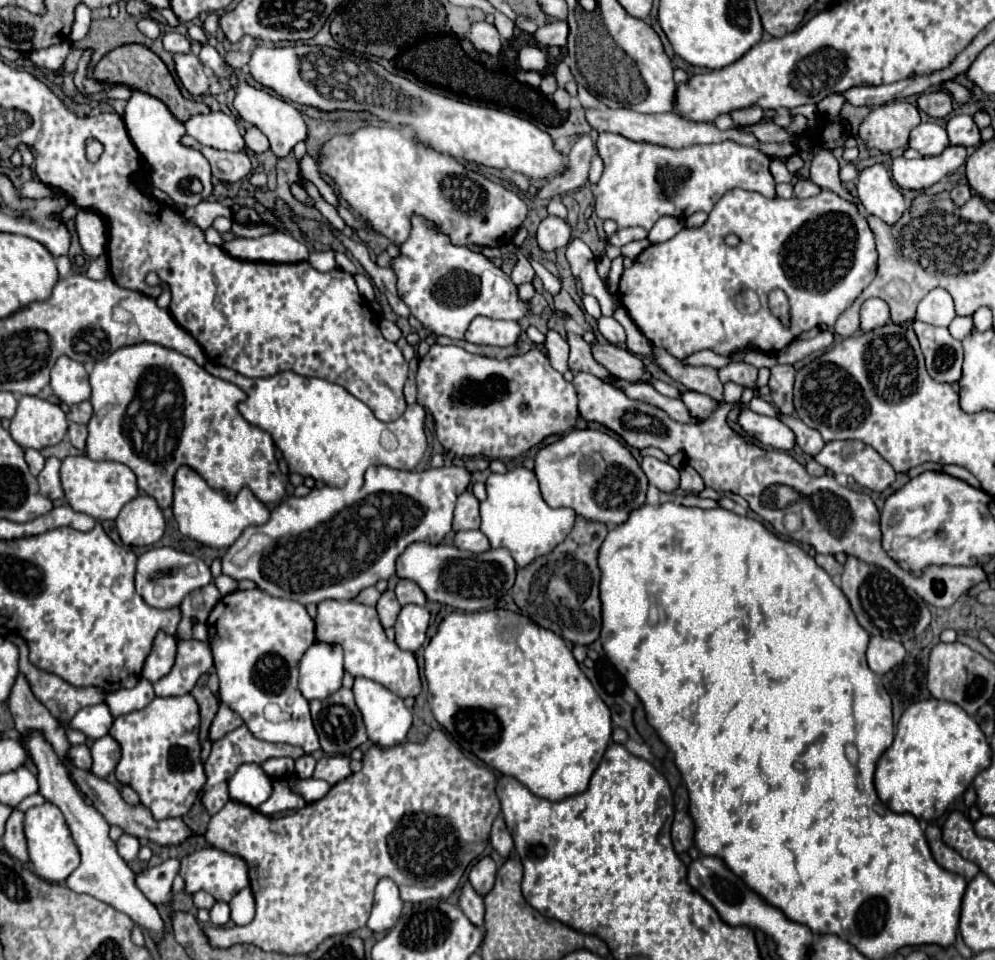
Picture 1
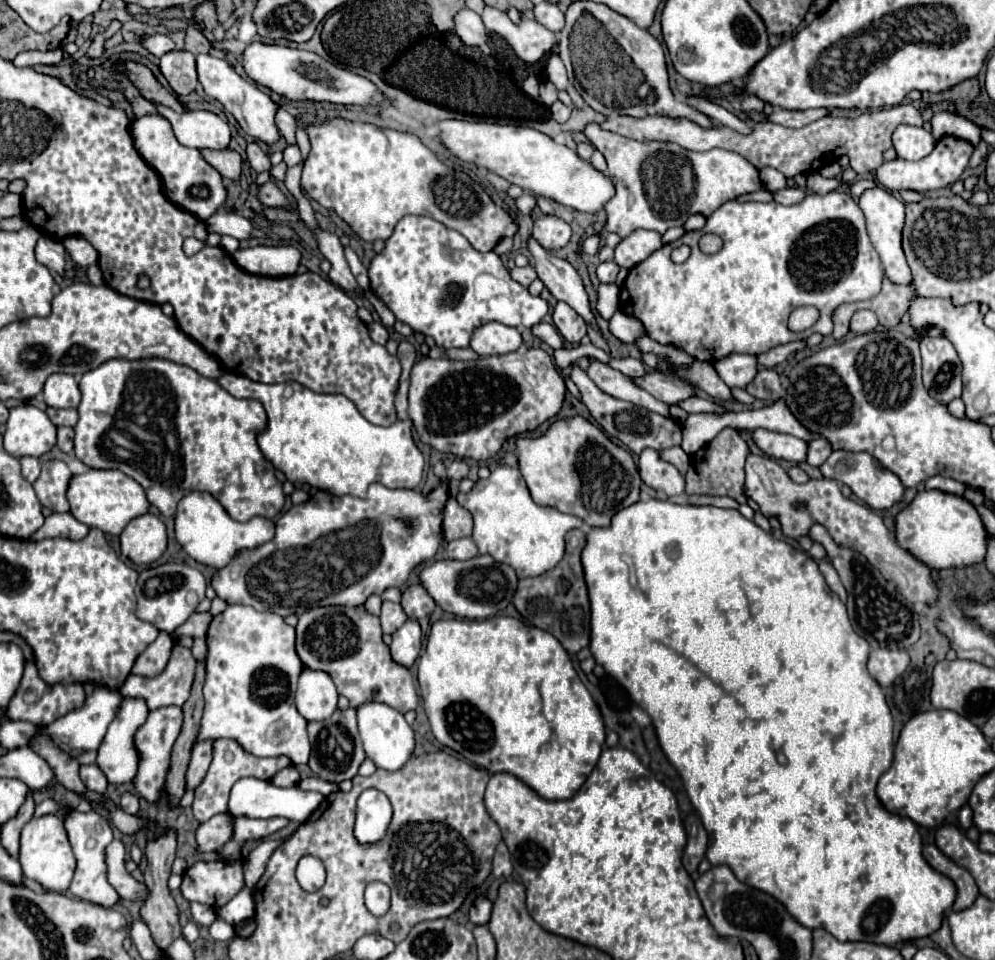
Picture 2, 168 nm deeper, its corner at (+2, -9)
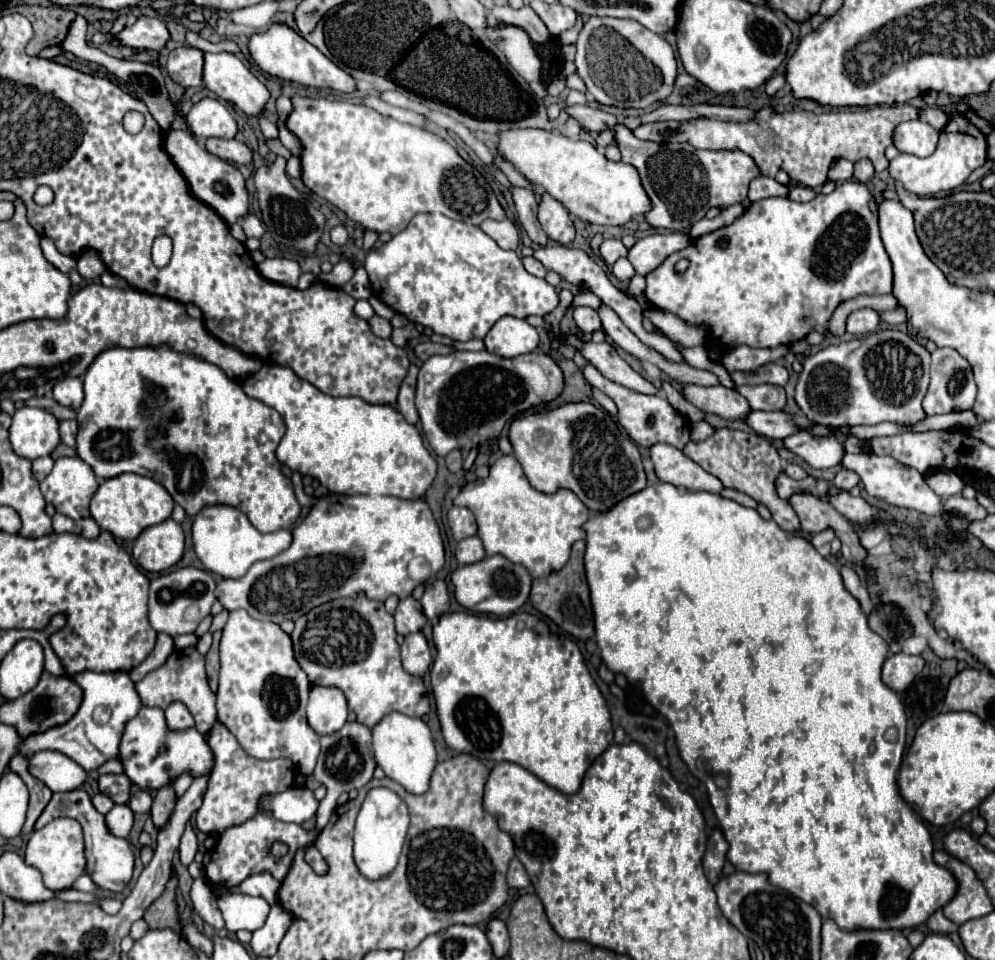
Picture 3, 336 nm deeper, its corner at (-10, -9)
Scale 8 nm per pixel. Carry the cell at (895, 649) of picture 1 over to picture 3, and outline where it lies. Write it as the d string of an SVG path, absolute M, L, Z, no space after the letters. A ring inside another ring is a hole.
M895 653L883 665L883 683L889 689L901 693L921 673L921 669L923 669L923 657Z

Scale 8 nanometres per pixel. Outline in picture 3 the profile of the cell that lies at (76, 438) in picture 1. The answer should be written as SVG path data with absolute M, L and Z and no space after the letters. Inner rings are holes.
M67 419L67 421L59 421L59 435L61 441L69 447L75 445L75 435L77 435L77 421L75 419Z

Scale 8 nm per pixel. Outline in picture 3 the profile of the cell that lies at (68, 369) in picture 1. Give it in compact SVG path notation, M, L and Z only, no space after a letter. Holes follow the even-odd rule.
M67 377L53 387L53 395L57 403L77 411L83 403L83 383L79 377Z

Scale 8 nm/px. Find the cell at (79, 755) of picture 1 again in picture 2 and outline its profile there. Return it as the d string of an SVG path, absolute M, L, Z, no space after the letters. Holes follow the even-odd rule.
M81 765L79 775L81 775L81 781L87 785L87 789L97 791L97 793L105 793L107 779L97 765Z

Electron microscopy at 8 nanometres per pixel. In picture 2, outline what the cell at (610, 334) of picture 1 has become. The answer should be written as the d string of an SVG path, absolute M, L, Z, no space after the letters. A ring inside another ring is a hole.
M617 311L611 321L609 321L609 331L613 337L617 337L621 343L633 343L635 337L639 337L639 333L645 333L643 325L639 321L635 321L635 317L625 315L623 311Z

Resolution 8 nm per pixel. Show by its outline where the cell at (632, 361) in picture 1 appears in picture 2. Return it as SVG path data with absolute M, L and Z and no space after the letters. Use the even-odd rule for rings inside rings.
M645 373L643 377L635 377L633 379L641 389L645 389L647 393L651 393L653 397L657 397L663 403L675 405L687 397L693 395L693 387L687 385L683 379L679 379L673 373Z

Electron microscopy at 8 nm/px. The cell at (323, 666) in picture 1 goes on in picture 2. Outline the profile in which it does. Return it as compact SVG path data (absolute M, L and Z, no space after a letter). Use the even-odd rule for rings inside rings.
M305 667L299 677L295 703L307 721L323 721L323 717L331 717L337 709L337 689L329 673Z

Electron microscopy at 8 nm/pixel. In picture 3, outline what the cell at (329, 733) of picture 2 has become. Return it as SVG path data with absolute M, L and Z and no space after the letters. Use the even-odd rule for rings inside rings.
M351 721L339 733L321 737L321 755L319 755L319 761L313 771L313 777L327 789L327 795L325 795L323 803L319 803L319 811L317 811L317 829L319 831L327 825L331 813L335 811L337 797L345 791L361 789L365 783L369 783L373 779L375 767L377 767L377 763L373 759L373 749L371 749L371 731L365 725Z

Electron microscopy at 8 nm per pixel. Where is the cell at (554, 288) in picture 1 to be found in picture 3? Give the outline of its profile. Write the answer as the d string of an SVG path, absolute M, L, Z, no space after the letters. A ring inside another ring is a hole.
M575 307L573 319L581 333L593 333L595 329L601 329L601 319L599 319L597 311L591 307Z

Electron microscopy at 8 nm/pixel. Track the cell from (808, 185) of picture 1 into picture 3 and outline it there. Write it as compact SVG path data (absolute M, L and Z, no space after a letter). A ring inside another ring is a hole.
M755 177L751 183L749 183L749 199L751 201L759 201L759 199L767 199L767 197L787 197L787 187L777 183L775 179L771 177Z

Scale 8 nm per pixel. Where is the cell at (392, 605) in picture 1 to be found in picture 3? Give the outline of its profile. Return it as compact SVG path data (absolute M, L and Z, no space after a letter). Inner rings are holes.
M413 597L401 599L395 611L395 625L397 625L397 633L401 635L409 635L415 631L421 631L421 627L427 623L427 617L421 609L421 603Z

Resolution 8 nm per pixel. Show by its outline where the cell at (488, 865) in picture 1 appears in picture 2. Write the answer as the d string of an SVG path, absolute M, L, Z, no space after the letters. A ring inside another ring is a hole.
M477 895L475 903L469 909L469 919L473 925L485 925L491 917L491 901L485 895Z

